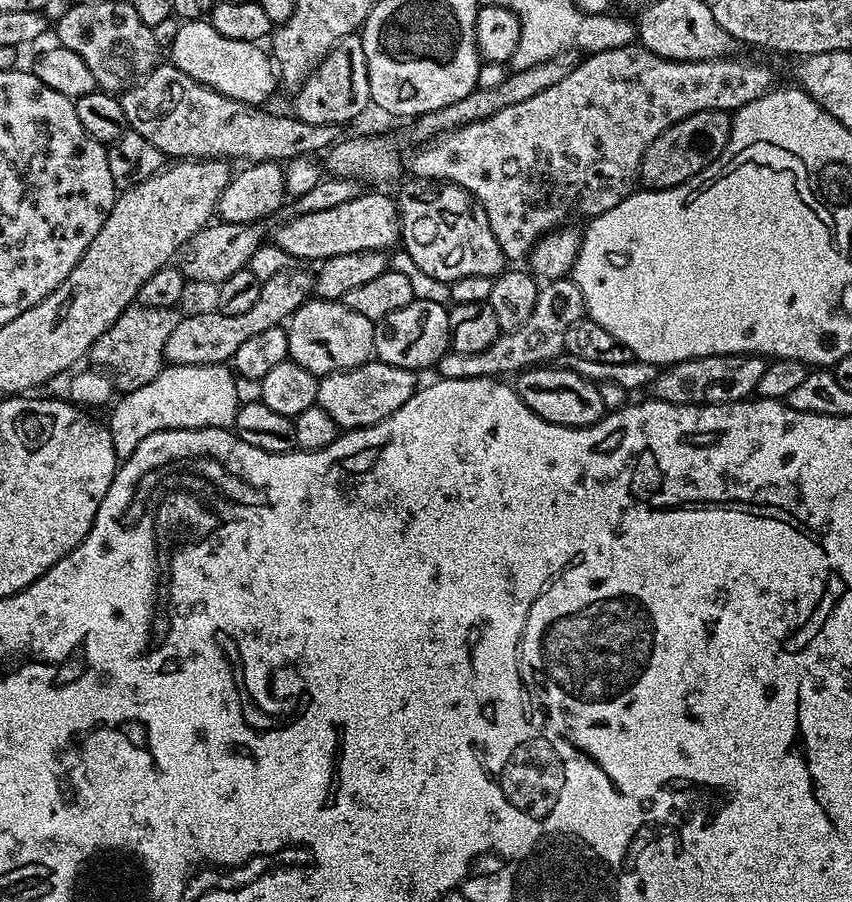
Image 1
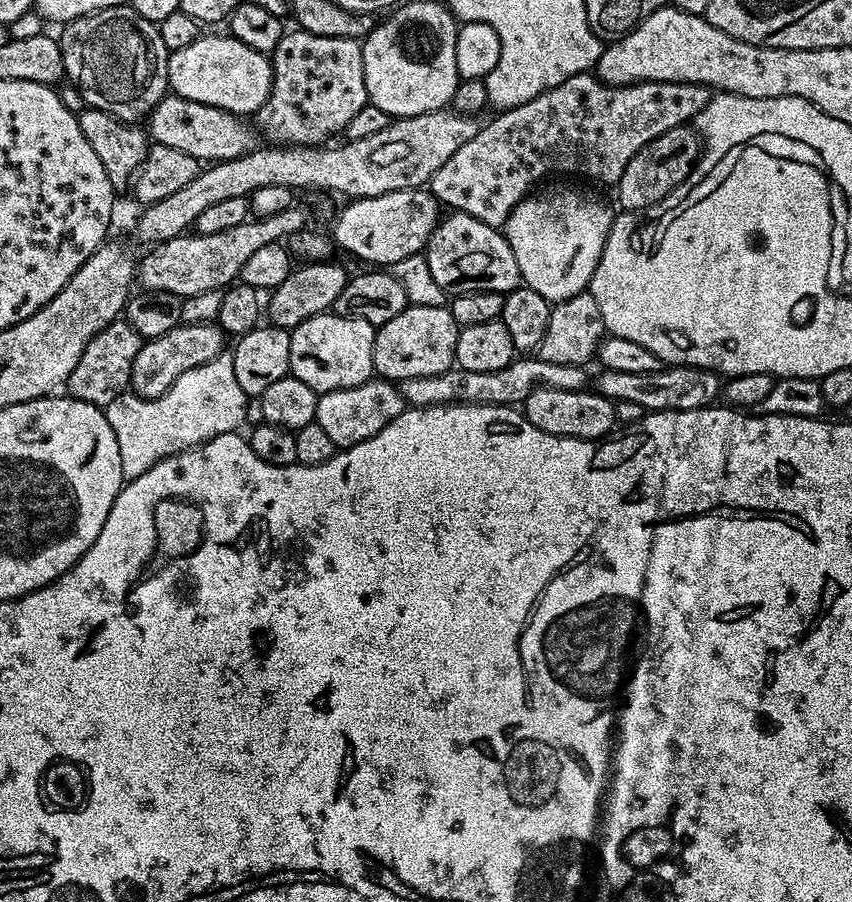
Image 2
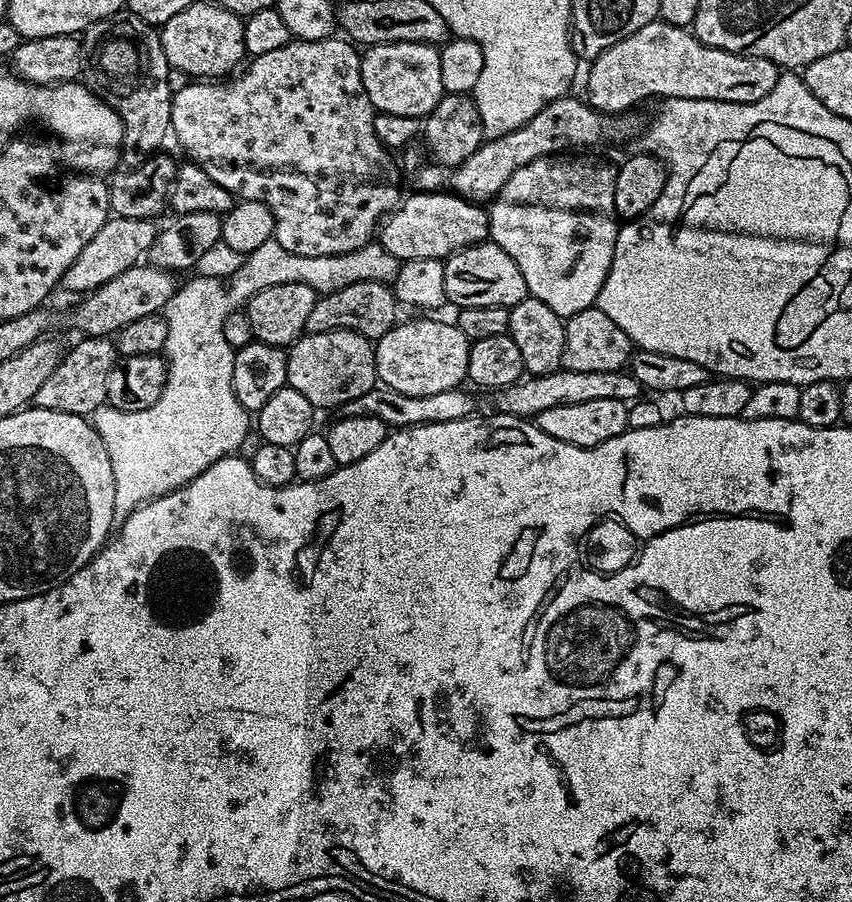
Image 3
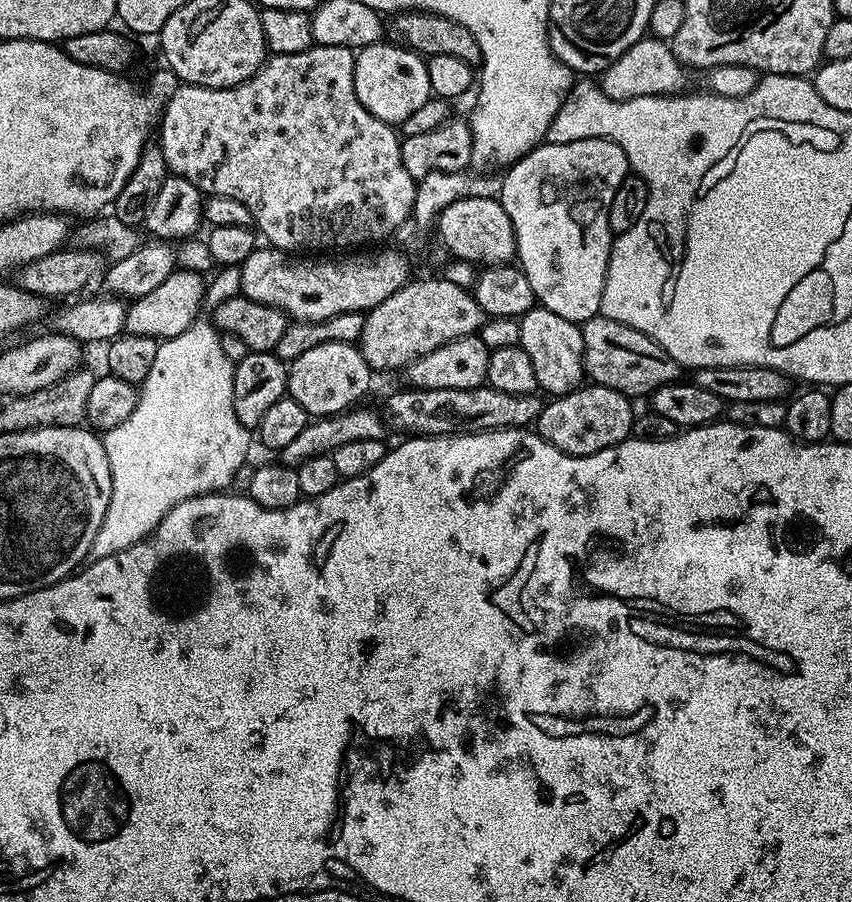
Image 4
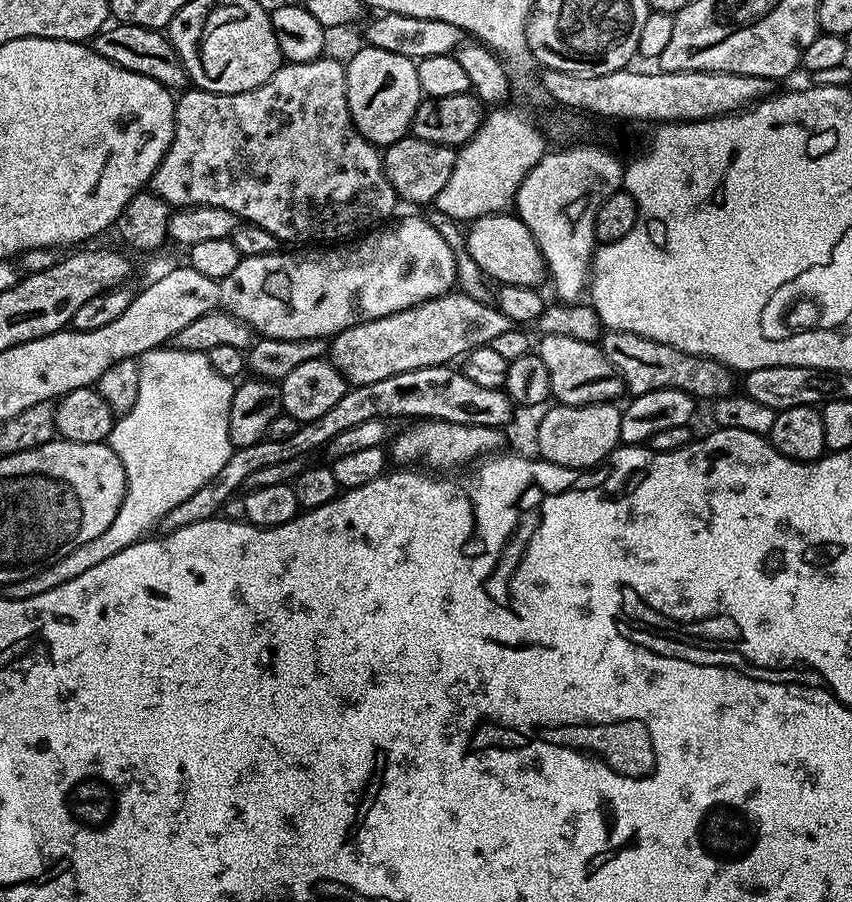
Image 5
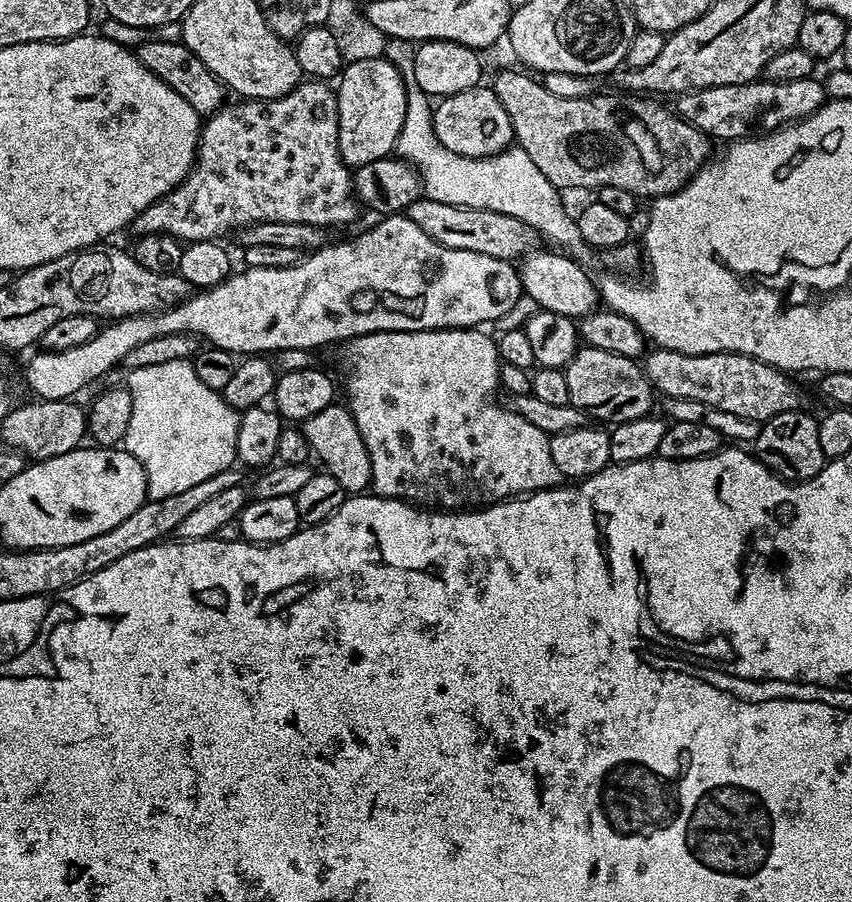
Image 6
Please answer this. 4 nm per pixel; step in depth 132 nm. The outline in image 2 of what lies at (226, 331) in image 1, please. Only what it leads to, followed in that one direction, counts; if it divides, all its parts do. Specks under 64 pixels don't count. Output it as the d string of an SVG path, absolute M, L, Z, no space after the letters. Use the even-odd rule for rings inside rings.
M182 322L174 330L162 334L162 338L143 341L130 370L131 391L143 400L158 399L186 374L186 370L206 366L206 362L220 356L225 351L224 340L226 334L215 322Z

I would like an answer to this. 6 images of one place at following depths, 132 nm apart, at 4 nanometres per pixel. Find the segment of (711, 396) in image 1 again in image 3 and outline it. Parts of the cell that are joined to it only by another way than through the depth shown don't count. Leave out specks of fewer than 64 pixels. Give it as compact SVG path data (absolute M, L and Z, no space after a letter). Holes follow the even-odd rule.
M561 367L559 372L528 376L521 378L516 384L503 389L496 400L495 411L505 416L535 418L542 410L550 410L554 406L575 406L578 402L594 402L598 398L614 398L625 402L641 399L640 383L634 379L631 371L602 370L602 374L583 372L582 370L566 370Z

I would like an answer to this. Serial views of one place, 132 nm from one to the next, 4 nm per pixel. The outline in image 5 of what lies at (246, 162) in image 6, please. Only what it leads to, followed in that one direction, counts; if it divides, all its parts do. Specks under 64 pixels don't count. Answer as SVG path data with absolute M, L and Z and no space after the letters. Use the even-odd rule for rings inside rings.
M321 58L314 62L302 62L301 64L284 62L265 84L254 90L246 90L238 94L191 91L185 91L183 93L185 96L176 100L174 138L150 181L151 191L155 192L160 199L166 201L173 209L222 206L222 210L230 210L241 221L274 234L274 238L287 243L289 240L292 243L289 245L292 246L300 246L296 244L312 246L315 245L312 244L315 240L340 242L345 238L356 238L377 226L383 225L385 222L391 221L397 215L395 212L398 197L394 186L390 186L390 182L384 173L384 158L381 149L367 140L357 130L352 121L352 115L348 109L348 95L346 94L346 68L341 61Z

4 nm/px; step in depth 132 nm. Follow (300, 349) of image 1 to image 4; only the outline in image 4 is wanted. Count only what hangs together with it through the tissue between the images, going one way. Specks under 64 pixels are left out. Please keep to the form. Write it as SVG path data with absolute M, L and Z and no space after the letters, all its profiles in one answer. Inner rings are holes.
M322 342L322 346L314 346L306 350L306 354L298 354L298 358L288 364L287 395L298 402L298 406L302 406L309 417L333 416L346 412L363 401L360 399L367 394L372 376L374 377L374 370L366 358L362 358L356 344Z

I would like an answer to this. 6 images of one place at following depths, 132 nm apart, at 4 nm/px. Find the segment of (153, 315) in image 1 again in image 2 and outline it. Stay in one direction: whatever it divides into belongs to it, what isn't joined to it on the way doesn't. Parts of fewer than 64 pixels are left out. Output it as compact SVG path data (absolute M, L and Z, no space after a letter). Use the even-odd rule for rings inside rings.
M117 318L112 323L92 337L92 341L82 350L82 358L78 358L78 366L69 374L66 381L67 395L75 400L90 402L106 406L114 402L131 385L130 370L134 366L134 358L138 355L141 346L138 330L130 326L122 318Z

